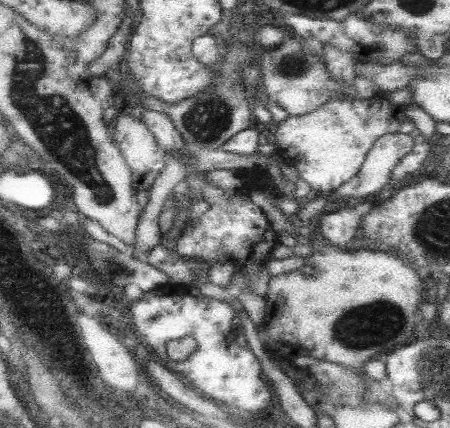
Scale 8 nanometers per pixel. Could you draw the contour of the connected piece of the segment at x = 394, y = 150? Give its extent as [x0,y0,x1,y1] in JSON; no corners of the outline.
[331,133,413,202]

